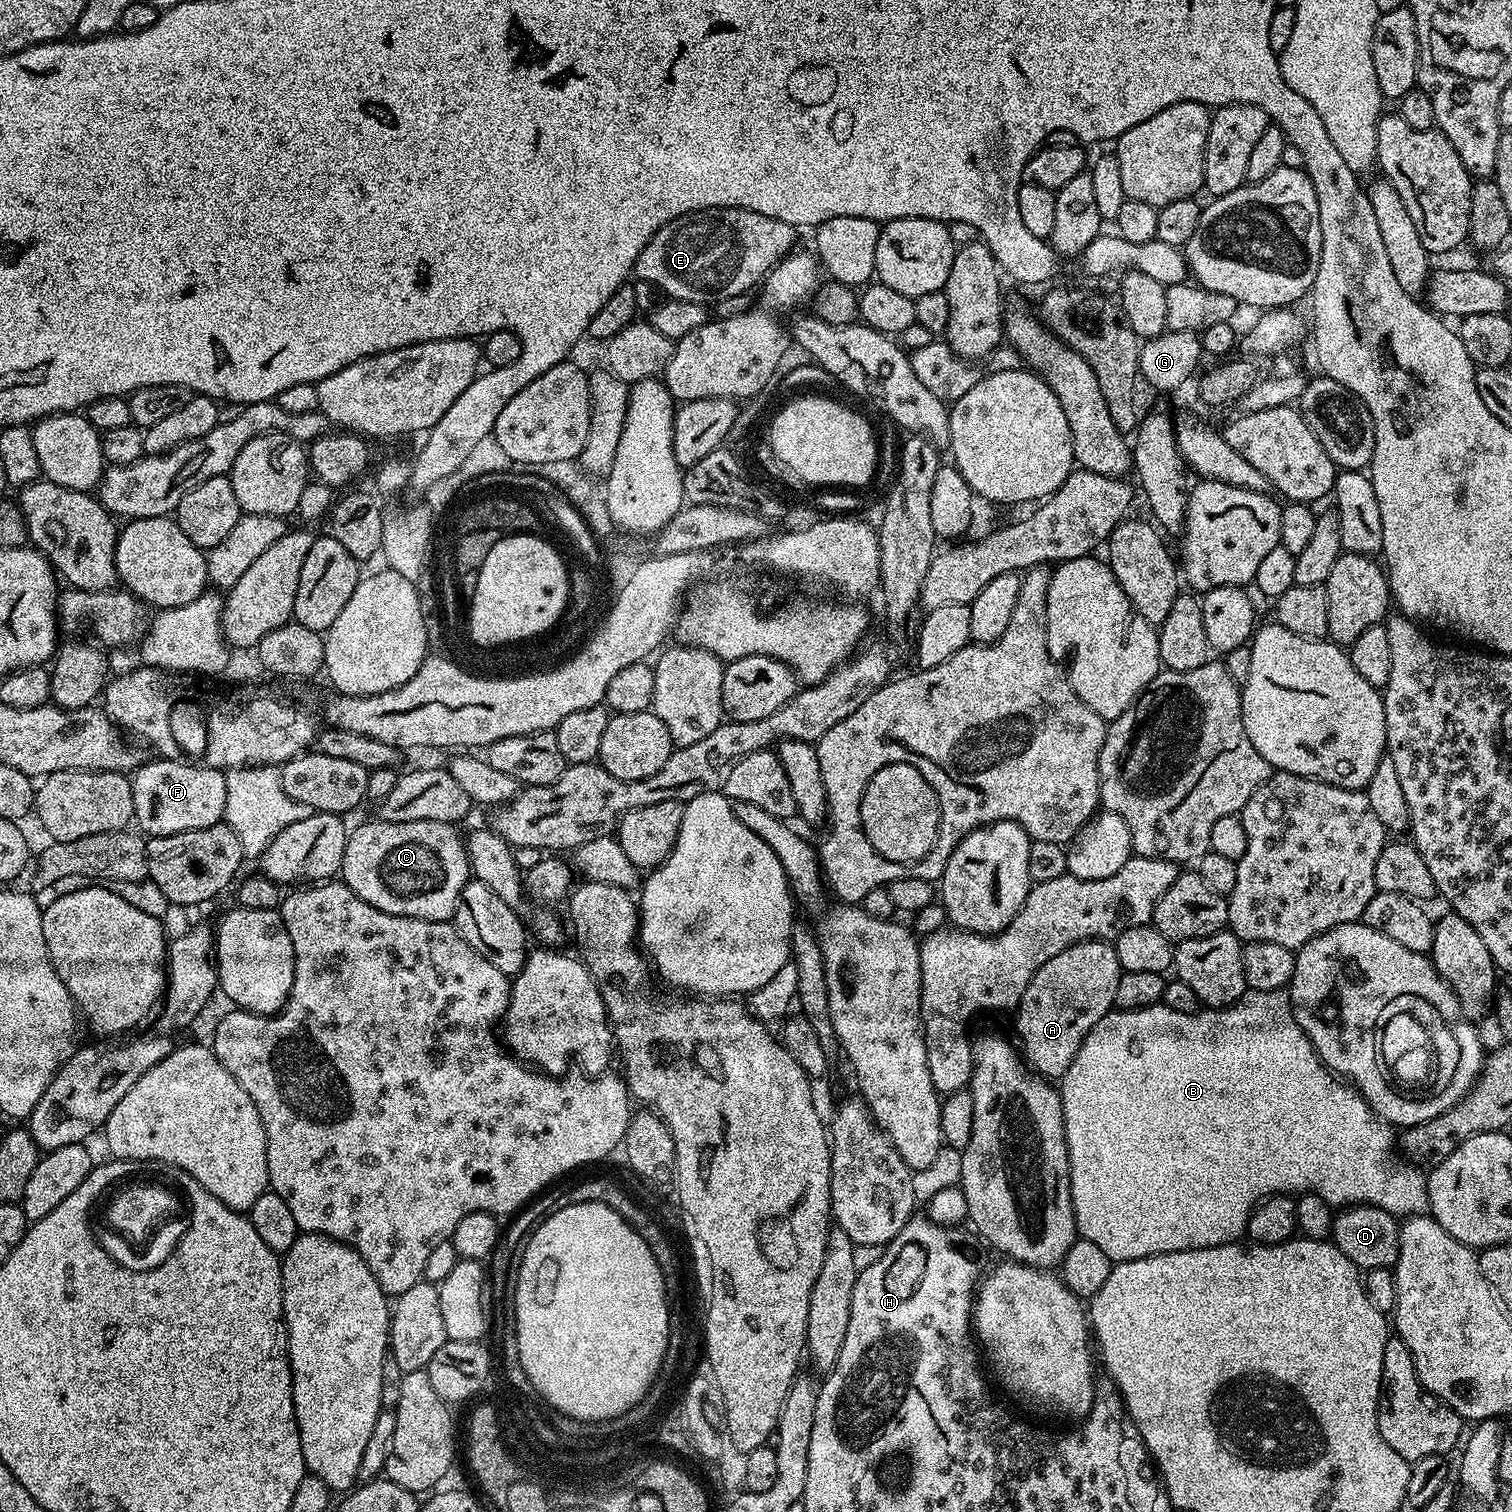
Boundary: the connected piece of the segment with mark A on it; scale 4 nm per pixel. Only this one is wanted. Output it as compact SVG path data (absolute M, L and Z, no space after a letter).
M1084 940L1081 944L1071 944L1062 954L1054 954L1030 978L1030 986L1026 986L1026 994L1022 994L1014 1015L1016 1036L1020 1039L1018 1052L1031 1071L1049 1082L1064 1077L1086 1034L1107 1012L1113 1011L1121 971L1115 943Z

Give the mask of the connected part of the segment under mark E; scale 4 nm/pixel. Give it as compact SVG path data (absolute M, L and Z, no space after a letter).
M705 208L702 212L691 212L663 224L650 242L646 242L642 254L638 254L634 276L661 288L665 297L713 306L720 299L751 293L755 284L757 287L773 266L797 247L796 236L797 229L786 222L778 222L778 218L766 218L741 208Z

